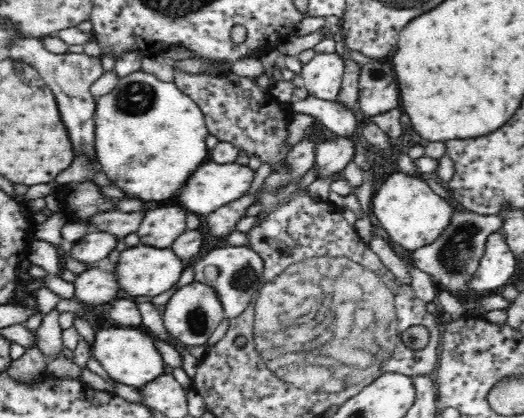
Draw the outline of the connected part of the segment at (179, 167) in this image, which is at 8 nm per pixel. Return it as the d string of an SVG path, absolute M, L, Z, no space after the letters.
M142 70L132 72L126 76L120 77L119 83L107 94L100 96L96 100L96 112L95 112L95 123L96 123L96 157L98 157L99 168L110 177L116 180L116 184L126 190L126 192L132 192L136 194L138 198L142 198L144 202L152 202L152 200L166 200L170 198L178 188L180 184L196 170L196 166L206 163L209 158L209 150L206 147L206 137L209 135L209 130L206 126L204 113L202 109L190 98L183 90L180 90L174 82L166 82L160 80L154 74L148 74Z

